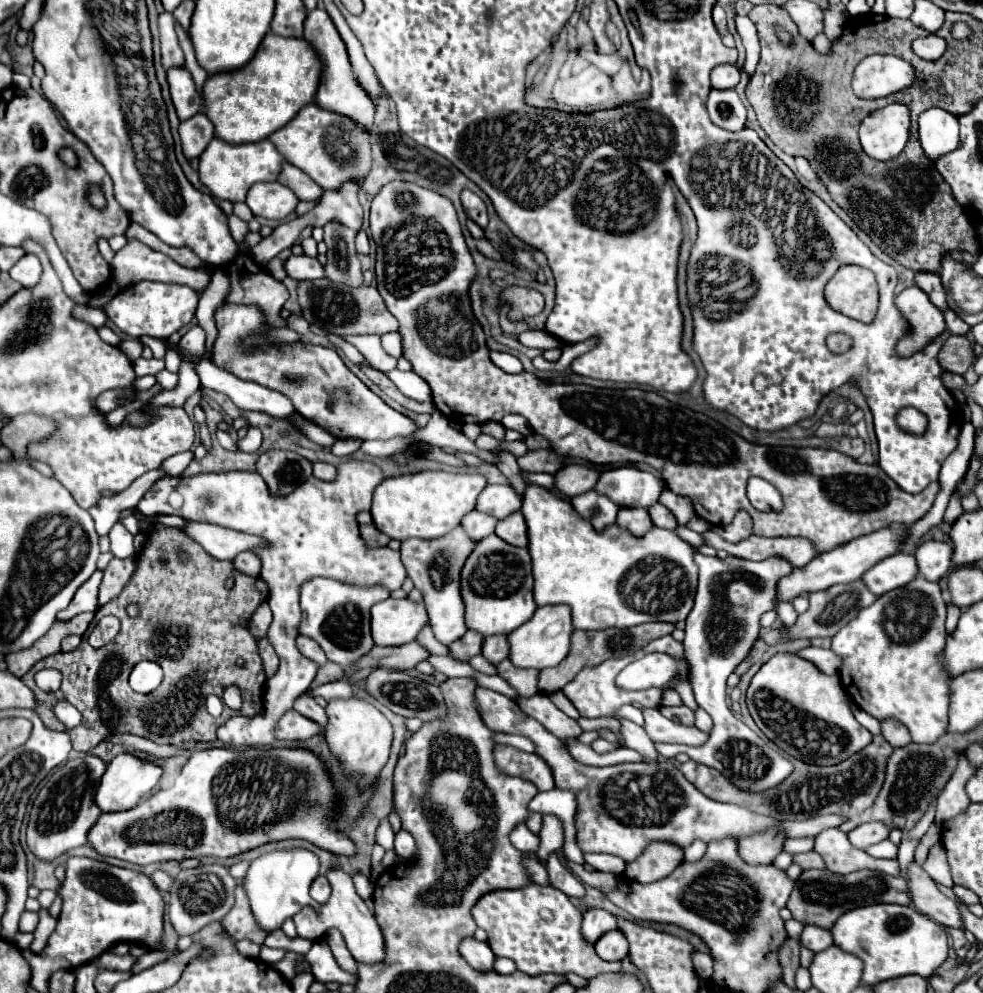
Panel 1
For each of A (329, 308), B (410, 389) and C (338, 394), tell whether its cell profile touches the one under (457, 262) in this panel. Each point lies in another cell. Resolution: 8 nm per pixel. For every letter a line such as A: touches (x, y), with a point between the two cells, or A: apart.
A: touches (388, 308)
B: touches (426, 383)
C: apart

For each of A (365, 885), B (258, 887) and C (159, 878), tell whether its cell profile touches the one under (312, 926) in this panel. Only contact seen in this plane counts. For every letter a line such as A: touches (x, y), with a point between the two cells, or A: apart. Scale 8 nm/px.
A: touches (356, 890)
B: touches (302, 908)
C: apart

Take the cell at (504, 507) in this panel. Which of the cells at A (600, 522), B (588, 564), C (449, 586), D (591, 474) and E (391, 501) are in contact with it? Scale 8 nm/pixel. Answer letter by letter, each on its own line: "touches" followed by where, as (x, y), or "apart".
A: apart
B: touches (521, 502)
C: apart
D: apart
E: touches (478, 496)

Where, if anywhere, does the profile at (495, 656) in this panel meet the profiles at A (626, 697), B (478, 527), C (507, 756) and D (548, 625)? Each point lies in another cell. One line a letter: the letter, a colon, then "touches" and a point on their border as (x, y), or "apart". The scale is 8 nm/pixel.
A: apart
B: apart
C: apart
D: touches (509, 646)

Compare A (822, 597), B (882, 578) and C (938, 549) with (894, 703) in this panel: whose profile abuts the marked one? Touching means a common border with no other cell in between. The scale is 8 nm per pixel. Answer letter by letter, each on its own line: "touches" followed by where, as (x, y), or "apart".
A: touches (854, 616)
B: touches (899, 587)
C: touches (926, 578)

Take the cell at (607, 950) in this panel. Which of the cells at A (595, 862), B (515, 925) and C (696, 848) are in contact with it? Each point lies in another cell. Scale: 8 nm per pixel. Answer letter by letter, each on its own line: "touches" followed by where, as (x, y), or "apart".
A: apart
B: touches (602, 958)
C: apart

